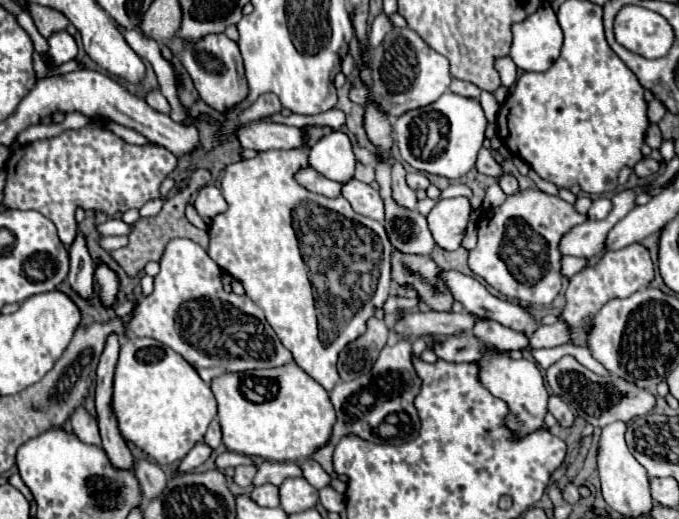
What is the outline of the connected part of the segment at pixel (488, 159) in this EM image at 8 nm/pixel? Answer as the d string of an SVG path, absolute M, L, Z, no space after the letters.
M481 148L479 156L477 156L475 168L477 168L481 174L485 174L485 176L493 176L493 178L499 178L499 176L501 176L501 164L493 158L491 150L487 150L487 148Z

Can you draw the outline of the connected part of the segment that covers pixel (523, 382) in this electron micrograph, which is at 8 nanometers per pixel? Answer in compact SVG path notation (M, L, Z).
M483 348L483 360L475 362L479 366L479 382L497 398L509 404L507 426L517 434L525 436L543 426L543 418L547 414L547 390L545 380L539 368L529 360L513 360L505 352L495 352L493 348Z

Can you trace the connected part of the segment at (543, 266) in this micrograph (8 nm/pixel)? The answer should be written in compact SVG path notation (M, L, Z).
M539 188L519 190L479 218L479 242L469 252L469 268L507 298L551 304L561 290L559 240L571 226L585 220L587 216L577 214L575 208L559 196L549 196Z

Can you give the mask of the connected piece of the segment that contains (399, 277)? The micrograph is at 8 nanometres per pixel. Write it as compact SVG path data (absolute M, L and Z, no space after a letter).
M393 254L393 280L397 284L413 284L419 292L421 300L427 302L433 310L451 310L453 298L445 284L437 278L441 270L429 256L415 256L415 254Z

